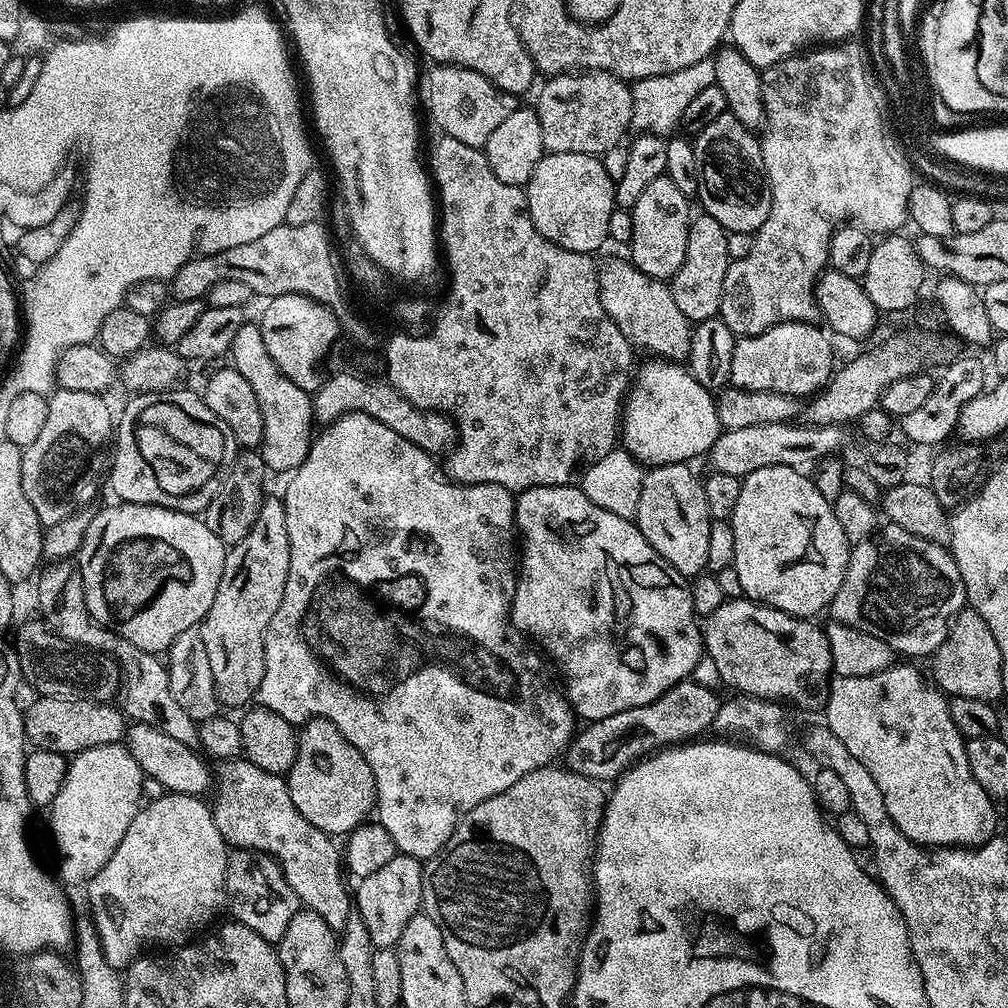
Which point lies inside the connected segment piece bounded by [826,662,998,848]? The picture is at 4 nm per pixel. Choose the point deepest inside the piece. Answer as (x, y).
(896, 722)

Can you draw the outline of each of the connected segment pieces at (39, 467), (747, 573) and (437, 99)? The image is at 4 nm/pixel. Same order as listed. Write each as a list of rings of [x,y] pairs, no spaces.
[[[65,388],[48,396],[42,434],[38,434],[22,454],[22,490],[26,490],[30,506],[38,510],[38,518],[45,529],[70,518],[82,505],[89,505],[91,501],[86,494],[94,493],[96,483],[102,480],[106,453],[114,436],[114,412],[112,416],[104,399],[94,392]]]
[[[770,465],[754,470],[742,479],[742,495],[738,498],[738,506],[734,509],[731,518],[732,529],[734,530],[734,558],[732,567],[738,570],[738,578],[742,581],[742,590],[747,599],[756,601],[757,604],[766,604],[769,608],[777,608],[791,616],[801,618],[816,618],[820,611],[827,609],[834,597],[838,594],[838,586],[842,586],[842,578],[848,569],[848,557],[850,545],[846,534],[842,534],[842,526],[838,526],[838,518],[834,514],[832,504],[822,496],[816,489],[815,479],[803,476],[804,473],[799,467],[790,465]]]
[[[436,64],[425,76],[423,73],[418,80],[418,96],[423,111],[425,108],[432,115],[443,135],[458,138],[458,142],[466,142],[466,146],[479,149],[483,149],[494,129],[518,106],[513,93],[503,92],[482,74],[456,64]]]

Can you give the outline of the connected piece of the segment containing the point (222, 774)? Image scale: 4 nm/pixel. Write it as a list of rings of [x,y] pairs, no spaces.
[[[246,758],[223,761],[214,772],[214,793],[216,801],[211,801],[212,821],[222,834],[225,844],[233,849],[249,848],[255,852],[265,852],[273,856],[276,863],[284,871],[286,882],[298,894],[301,905],[311,910],[330,926],[333,932],[339,934],[344,931],[346,922],[354,914],[354,896],[344,885],[345,875],[342,873],[342,852],[337,841],[327,832],[318,830],[302,814],[298,814],[298,806],[290,802],[290,790],[284,776],[275,776],[258,766],[254,766]]]

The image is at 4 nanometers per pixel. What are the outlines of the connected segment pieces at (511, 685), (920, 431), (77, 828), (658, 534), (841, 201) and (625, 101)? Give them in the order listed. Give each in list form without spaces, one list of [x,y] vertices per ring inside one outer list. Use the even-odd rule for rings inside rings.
[[[348,412],[344,416],[339,416],[333,424],[327,425],[321,432],[324,433],[321,436],[319,433],[313,439],[302,466],[298,466],[295,472],[287,477],[288,485],[285,486],[284,492],[282,491],[284,509],[286,510],[286,530],[290,534],[290,574],[286,578],[286,590],[282,594],[282,602],[278,606],[274,618],[270,618],[270,626],[264,632],[264,673],[255,699],[258,701],[259,707],[274,710],[274,714],[282,714],[282,718],[286,718],[286,722],[290,722],[293,726],[303,726],[308,721],[315,720],[317,716],[325,716],[327,720],[334,722],[334,726],[338,726],[338,730],[342,730],[344,737],[360,751],[362,758],[366,758],[366,762],[374,774],[374,782],[376,783],[374,812],[380,825],[386,830],[390,830],[390,838],[394,838],[397,853],[426,862],[431,856],[438,854],[438,850],[442,850],[442,846],[451,838],[456,825],[460,823],[460,819],[470,810],[474,810],[474,806],[486,802],[486,798],[494,798],[494,794],[502,794],[502,790],[510,790],[510,786],[514,786],[514,782],[518,782],[518,778],[530,774],[530,770],[549,767],[555,761],[552,759],[559,752],[561,755],[567,749],[577,731],[578,720],[569,705],[567,695],[561,689],[559,692],[558,689],[552,688],[551,682],[544,677],[544,664],[540,661],[539,656],[541,653],[531,643],[526,642],[525,637],[512,625],[510,615],[512,595],[516,593],[516,581],[518,579],[518,529],[516,526],[516,502],[513,493],[507,492],[505,488],[497,484],[458,484],[449,480],[441,469],[440,472],[436,469],[436,464],[432,461],[435,459],[429,453],[423,452],[417,444],[411,444],[406,438],[402,438],[394,430],[390,430],[390,426],[370,418],[364,412]]]
[[[960,356],[944,373],[939,374],[938,379],[935,381],[933,386],[933,392],[928,398],[919,406],[915,411],[911,411],[910,414],[906,414],[899,421],[900,428],[904,431],[903,439],[907,441],[909,445],[912,444],[940,444],[943,445],[945,442],[951,441],[956,432],[958,426],[958,418],[962,414],[962,406],[966,406],[966,402],[970,402],[979,396],[981,392],[985,391],[986,384],[984,384],[984,368],[986,372],[986,364],[979,360],[976,356]]]
[[[109,746],[107,748],[91,748],[85,752],[77,752],[68,760],[68,773],[62,782],[62,790],[58,790],[58,794],[54,798],[54,802],[50,805],[50,813],[52,812],[52,840],[56,843],[56,852],[60,855],[60,876],[58,872],[58,880],[61,885],[68,884],[87,885],[88,881],[94,878],[94,874],[98,874],[98,870],[102,870],[102,866],[106,866],[106,862],[110,862],[110,858],[114,854],[114,850],[118,850],[118,842],[122,842],[122,838],[126,834],[126,830],[130,826],[130,822],[135,818],[136,813],[142,807],[142,782],[145,774],[138,766],[138,762],[134,762],[134,758],[128,753],[127,747]]]
[[[687,463],[651,467],[643,478],[642,494],[639,495],[634,522],[660,557],[679,573],[695,578],[701,575],[696,568],[702,573],[705,570],[696,564],[696,560],[692,560],[692,564],[688,564],[688,560],[680,560],[680,552],[707,552],[713,518],[707,505],[703,481],[689,468],[691,467]]]
[[[844,42],[839,46],[816,46],[811,50],[805,50],[794,56],[787,56],[784,60],[770,65],[762,72],[762,98],[764,99],[764,123],[762,131],[759,133],[760,153],[764,163],[764,174],[770,178],[770,187],[772,190],[772,215],[762,222],[762,226],[754,233],[752,237],[752,249],[746,258],[738,258],[731,261],[726,270],[726,282],[724,283],[724,297],[720,303],[719,319],[730,326],[730,330],[738,338],[742,336],[753,336],[762,334],[770,326],[790,322],[791,320],[815,321],[818,316],[816,306],[816,280],[820,273],[829,267],[828,251],[832,234],[838,226],[843,226],[849,222],[858,228],[864,229],[869,234],[892,234],[903,224],[909,223],[908,203],[910,202],[910,190],[912,188],[880,188],[880,184],[874,184],[874,162],[880,162],[880,120],[872,116],[872,112],[860,112],[864,108],[860,106],[876,106],[878,102],[883,102],[884,91],[880,87],[876,73],[870,63],[870,57],[863,47],[860,48],[856,42]],[[870,136],[878,140],[878,146],[870,150]]]
[[[581,70],[575,74],[565,74],[563,76],[549,76],[543,81],[544,89],[540,92],[540,97],[534,101],[534,107],[538,114],[538,122],[542,122],[542,142],[548,152],[569,152],[570,154],[590,154],[600,156],[606,150],[617,147],[624,136],[624,131],[629,131],[632,123],[632,90],[625,81],[619,80],[614,74],[609,72],[598,72],[595,70]]]

